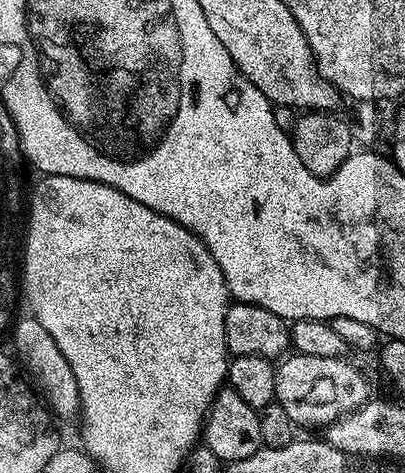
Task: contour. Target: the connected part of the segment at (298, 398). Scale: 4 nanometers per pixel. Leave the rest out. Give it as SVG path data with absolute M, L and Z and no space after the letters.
M295 353L294 355L287 355L282 358L275 365L275 401L285 409L285 413L291 420L295 427L301 427L304 425L305 428L311 429L314 425L320 425L320 427L326 427L333 424L337 419L341 419L345 414L351 413L355 409L362 407L365 402L369 399L369 393L367 393L367 381L363 378L363 373L361 370L357 369L355 366L350 365L347 359L343 357L330 357L329 359L321 359L317 355L301 355L300 353Z

